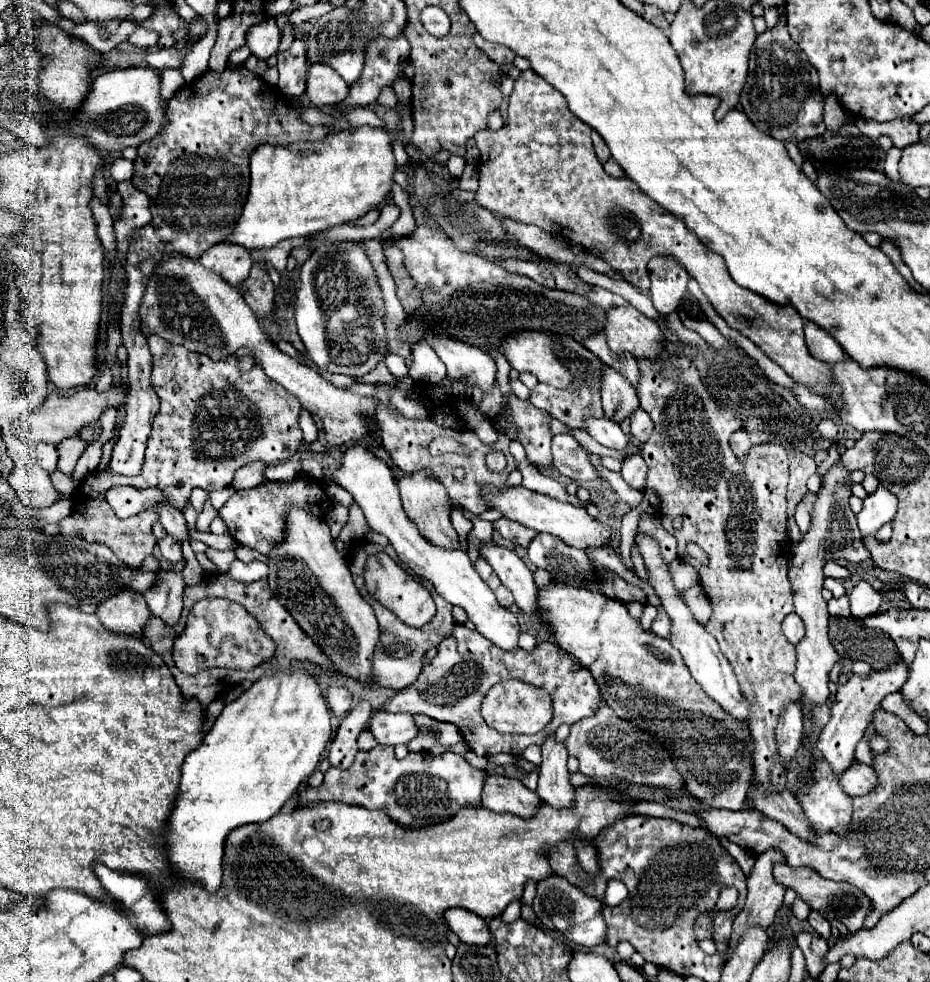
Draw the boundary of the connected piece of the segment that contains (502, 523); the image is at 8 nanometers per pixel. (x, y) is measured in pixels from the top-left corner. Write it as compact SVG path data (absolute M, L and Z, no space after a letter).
M504 517L494 523L494 529L496 529L504 539L508 539L508 541L512 541L514 545L520 545L520 547L526 547L526 545L532 541L532 537L536 537L536 531L532 531L532 529L528 529L528 527L524 527L524 525L518 525L518 523L510 521L510 519L504 519Z

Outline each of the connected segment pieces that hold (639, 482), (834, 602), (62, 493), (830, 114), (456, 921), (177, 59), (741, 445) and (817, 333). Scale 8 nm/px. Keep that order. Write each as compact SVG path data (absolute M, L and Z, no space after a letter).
M636 453L636 455L632 455L632 457L626 457L624 461L622 461L622 477L624 477L624 481L630 485L630 487L634 487L634 489L638 489L638 491L644 491L646 489L646 463L644 463L644 459L642 459L642 455L640 453Z
M844 595L840 599L830 599L827 606L831 617L850 617L848 595Z
M56 471L56 473L52 475L52 483L54 483L56 491L58 491L58 499L68 499L68 497L72 495L72 491L74 491L72 479L68 479L68 477L66 477L64 473L60 473L60 471Z
M827 97L825 100L823 121L828 131L838 131L842 125L848 123L846 113L842 111L836 99L832 101L832 97Z
M448 909L444 913L444 919L450 925L450 929L460 937L460 941L466 945L488 945L492 941L486 921L472 911Z
M160 49L160 51L148 53L146 61L148 61L148 65L154 67L154 69L168 69L168 67L180 67L184 55L186 55L186 49L182 49L182 51Z
M736 431L730 439L730 445L732 445L734 453L742 459L748 453L748 447L752 447L752 441L750 441L750 435L746 431Z
M808 321L804 325L804 333L806 333L806 345L812 357L824 361L824 363L838 363L846 357L844 349L840 347L840 343L824 329L820 329L816 323Z

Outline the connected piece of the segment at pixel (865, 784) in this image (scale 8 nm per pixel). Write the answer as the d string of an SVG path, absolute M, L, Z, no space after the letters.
M854 761L842 775L840 775L840 787L848 795L866 795L876 785L876 773L870 765Z

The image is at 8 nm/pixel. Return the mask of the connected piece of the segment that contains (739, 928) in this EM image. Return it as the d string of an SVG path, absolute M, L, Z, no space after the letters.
M776 847L764 851L756 857L756 865L754 865L752 873L748 875L746 905L734 919L734 931L732 931L732 939L730 939L726 957L732 955L736 941L740 939L740 935L744 933L744 929L748 925L758 923L766 929L774 921L776 911L782 907L786 889L784 889L784 885L776 883L776 879L772 877L772 865L778 865L778 863L786 863L786 857Z

